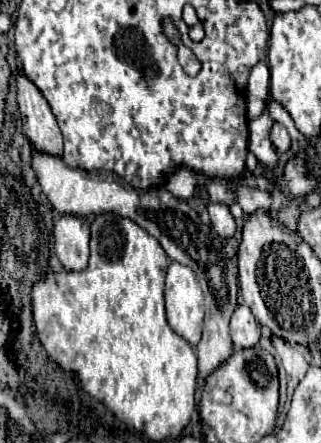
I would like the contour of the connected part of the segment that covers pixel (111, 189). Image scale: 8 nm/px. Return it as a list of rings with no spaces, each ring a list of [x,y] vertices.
[[[34,151],[32,153],[32,167],[36,171],[38,183],[52,203],[52,207],[62,215],[90,215],[90,213],[116,213],[120,217],[132,219],[144,231],[148,231],[166,255],[172,261],[188,265],[196,271],[198,283],[204,289],[206,297],[206,317],[204,317],[204,331],[202,339],[196,347],[198,355],[198,383],[204,385],[210,373],[214,373],[220,365],[224,365],[232,357],[232,339],[230,339],[230,317],[236,309],[236,293],[238,293],[238,275],[236,263],[226,257],[220,237],[204,225],[198,213],[184,201],[176,199],[168,189],[154,187],[148,191],[140,191],[118,179],[108,171],[82,171],[70,169],[60,157],[44,155]]]

